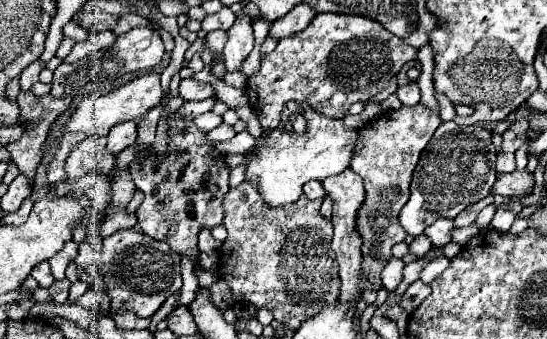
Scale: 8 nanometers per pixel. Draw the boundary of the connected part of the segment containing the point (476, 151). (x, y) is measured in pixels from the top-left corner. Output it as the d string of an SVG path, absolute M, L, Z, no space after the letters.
M443 122L425 146L413 172L411 196L399 214L399 222L407 234L419 236L435 220L455 218L469 204L483 200L489 194L495 178L497 170L491 132L483 126L459 126L455 122Z

